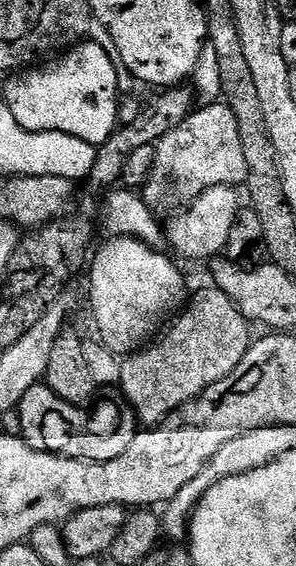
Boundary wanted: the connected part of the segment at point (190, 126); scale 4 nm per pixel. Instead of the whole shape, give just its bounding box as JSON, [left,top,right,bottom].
[143,103,247,215]

